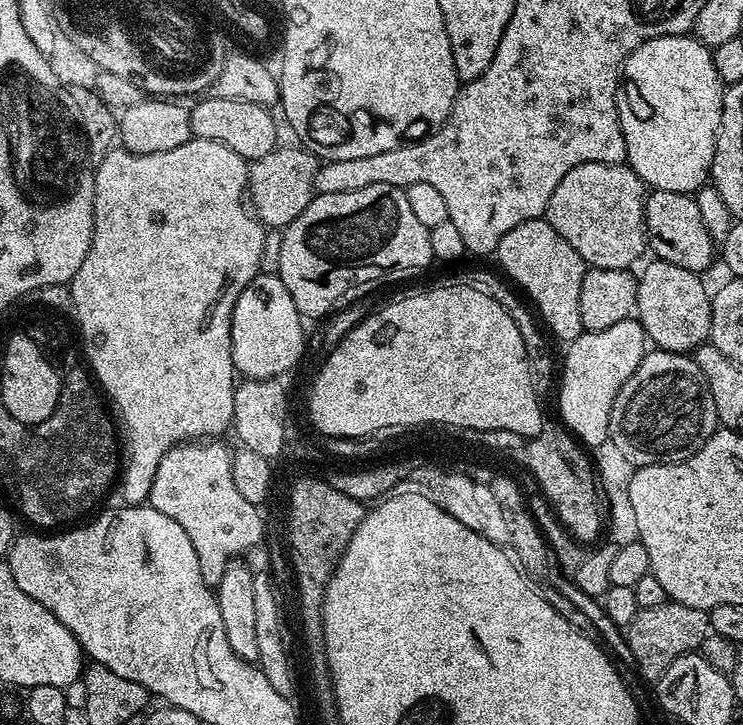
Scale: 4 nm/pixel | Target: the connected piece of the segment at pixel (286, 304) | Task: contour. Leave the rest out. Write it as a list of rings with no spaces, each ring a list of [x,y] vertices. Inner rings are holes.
[[[279,275],[255,278],[238,294],[232,315],[232,364],[241,377],[250,380],[271,380],[291,373],[293,361],[305,355],[306,345],[295,336],[280,335],[280,316],[291,318],[296,307],[290,290],[280,281]]]

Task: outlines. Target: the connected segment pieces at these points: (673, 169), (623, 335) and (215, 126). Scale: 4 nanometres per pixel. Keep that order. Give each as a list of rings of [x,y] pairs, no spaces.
[[[692,34],[659,36],[642,42],[638,50],[628,55],[622,73],[622,95],[618,100],[620,125],[626,142],[626,163],[649,189],[695,194],[709,183],[714,146],[718,142],[718,126],[722,122],[725,87],[718,78],[712,49]]]
[[[629,318],[618,322],[615,326],[609,326],[607,330],[584,331],[577,340],[567,345],[564,373],[561,376],[559,373],[558,376],[561,416],[559,419],[563,427],[581,445],[596,448],[599,444],[609,443],[608,427],[614,398],[618,398],[618,390],[622,390],[630,374],[638,370],[649,344],[650,341],[645,336],[639,319]]]
[[[215,94],[205,95],[191,105],[190,126],[193,137],[197,140],[222,142],[222,146],[230,146],[234,154],[238,154],[249,162],[258,158],[266,158],[278,147],[276,140],[276,120],[269,109],[258,106],[254,102],[238,102],[234,98],[218,98]]]

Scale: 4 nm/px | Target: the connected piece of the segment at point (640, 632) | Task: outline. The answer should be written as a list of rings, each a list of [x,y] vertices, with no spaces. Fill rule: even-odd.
[[[666,602],[662,606],[640,608],[638,614],[634,614],[634,622],[630,622],[626,629],[628,652],[632,655],[637,670],[649,682],[655,682],[670,666],[670,662],[695,653],[709,631],[708,613],[705,609],[671,602]]]

